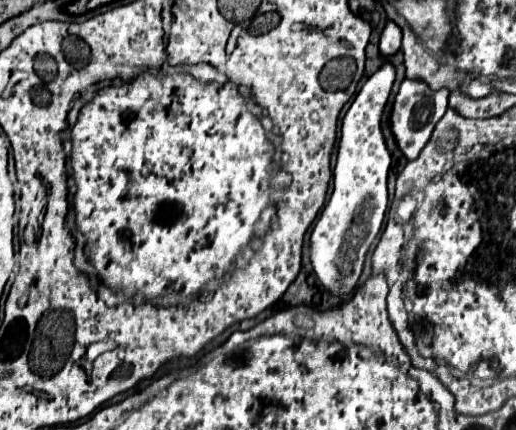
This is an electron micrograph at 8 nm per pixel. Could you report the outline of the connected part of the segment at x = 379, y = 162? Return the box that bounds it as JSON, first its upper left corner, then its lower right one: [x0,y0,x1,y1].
[309,62,395,296]

